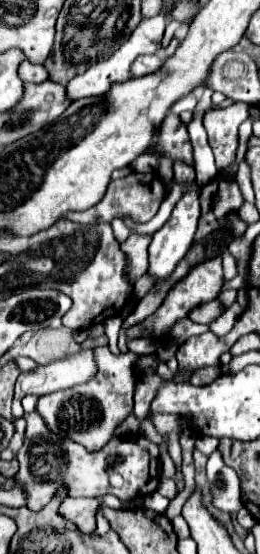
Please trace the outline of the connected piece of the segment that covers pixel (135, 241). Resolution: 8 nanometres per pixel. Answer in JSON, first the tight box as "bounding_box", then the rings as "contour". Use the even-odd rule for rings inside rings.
{"bounding_box":[122,234,152,282],"contour":[[[130,234],[122,242],[122,250],[128,254],[128,274],[132,282],[140,278],[148,270],[148,242],[152,242],[152,234]]]}

